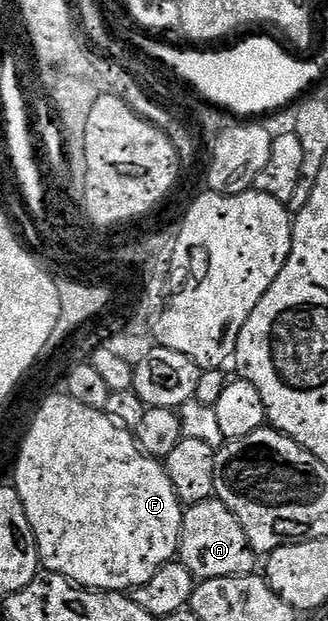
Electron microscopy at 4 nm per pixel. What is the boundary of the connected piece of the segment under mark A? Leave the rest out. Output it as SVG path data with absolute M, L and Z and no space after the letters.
M217 498L192 504L183 514L178 559L199 580L249 576L256 571L257 554L247 540L241 522Z

